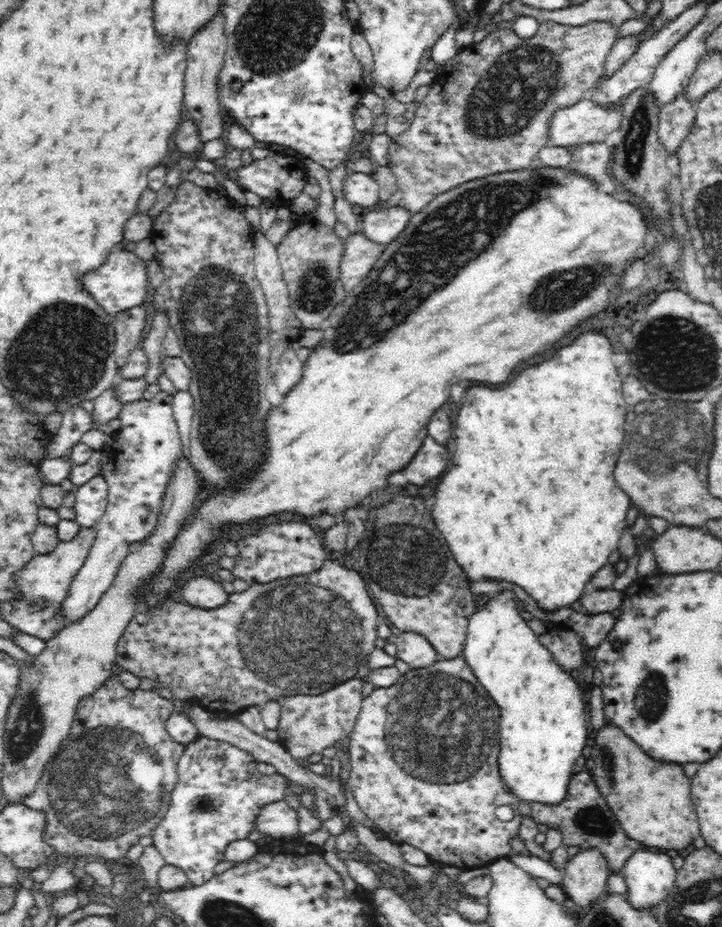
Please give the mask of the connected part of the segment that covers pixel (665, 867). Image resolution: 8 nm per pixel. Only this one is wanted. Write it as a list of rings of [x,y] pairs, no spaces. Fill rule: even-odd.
[[[643,848],[634,852],[625,862],[622,873],[627,886],[627,901],[634,906],[634,909],[650,910],[672,892],[672,888],[675,887],[677,870],[672,865],[672,859],[664,851]]]

